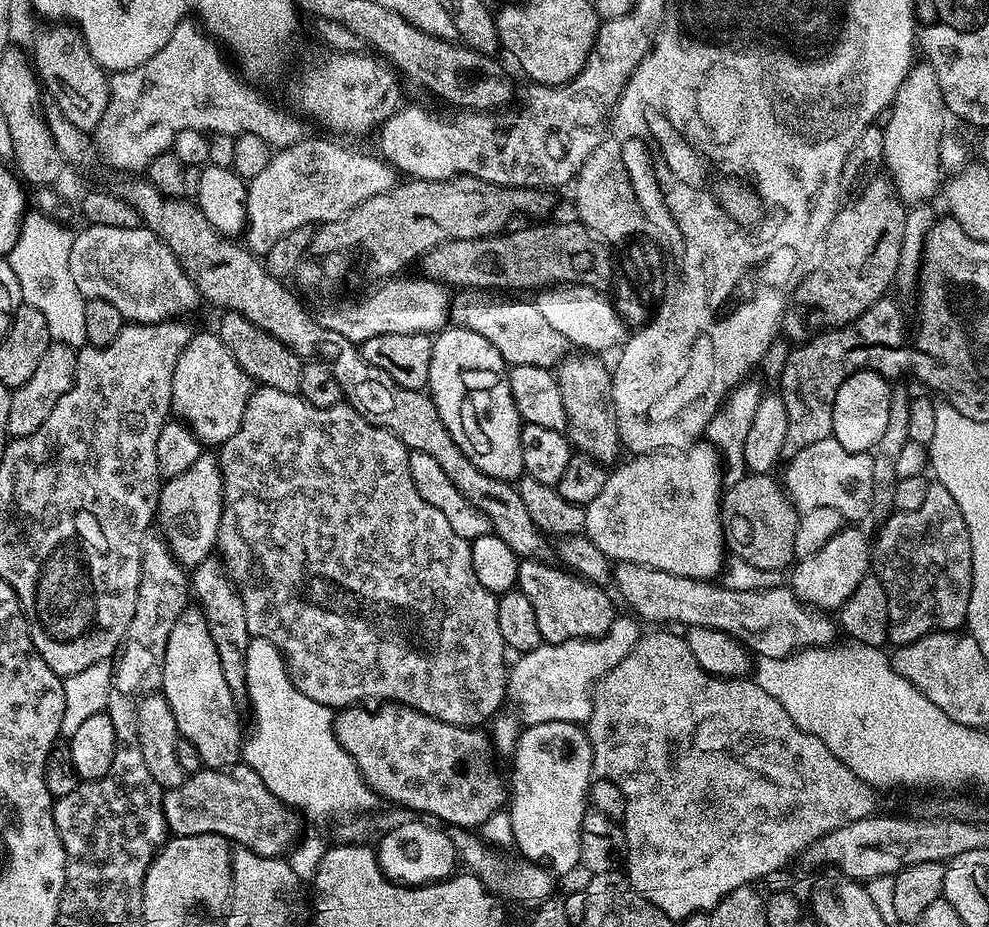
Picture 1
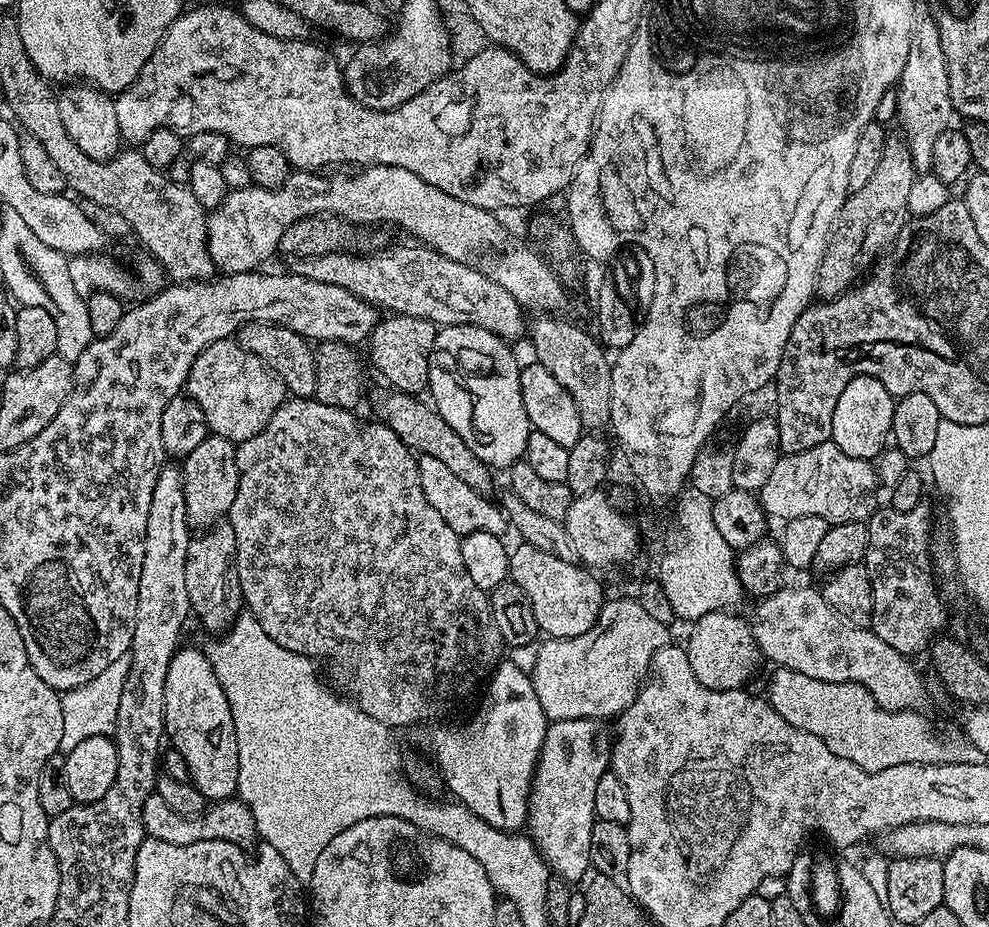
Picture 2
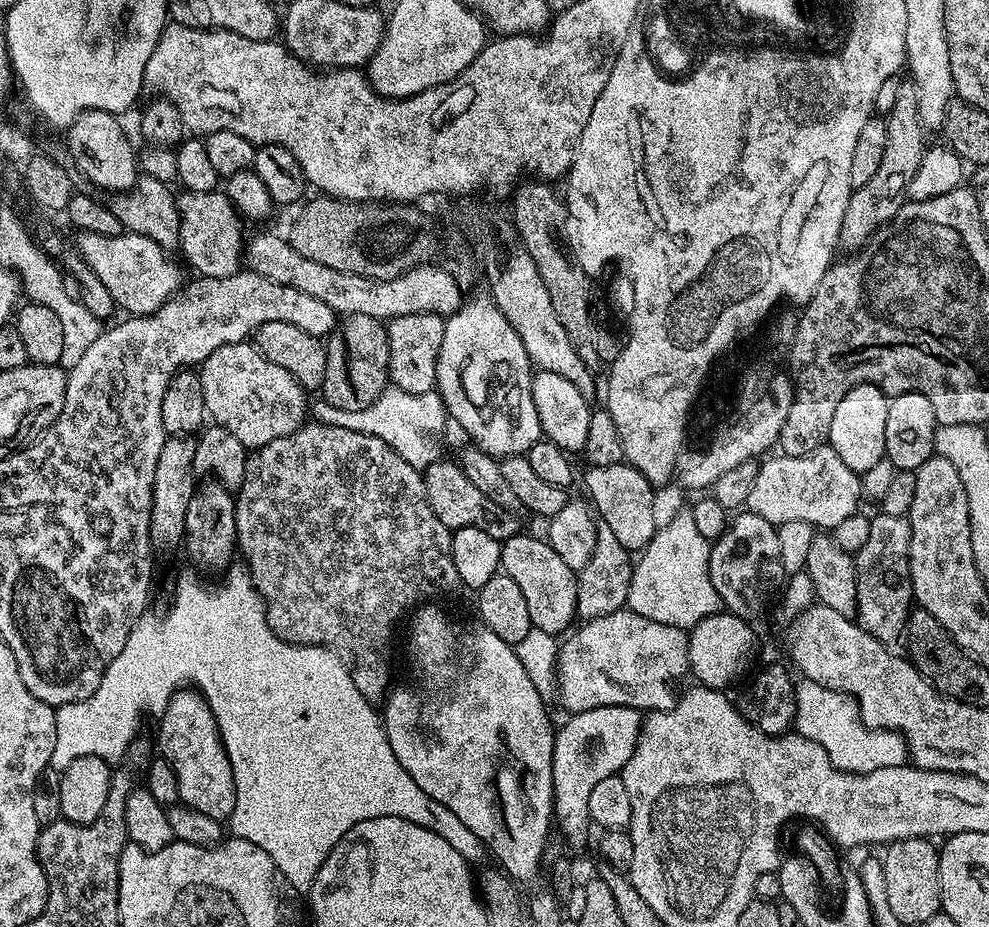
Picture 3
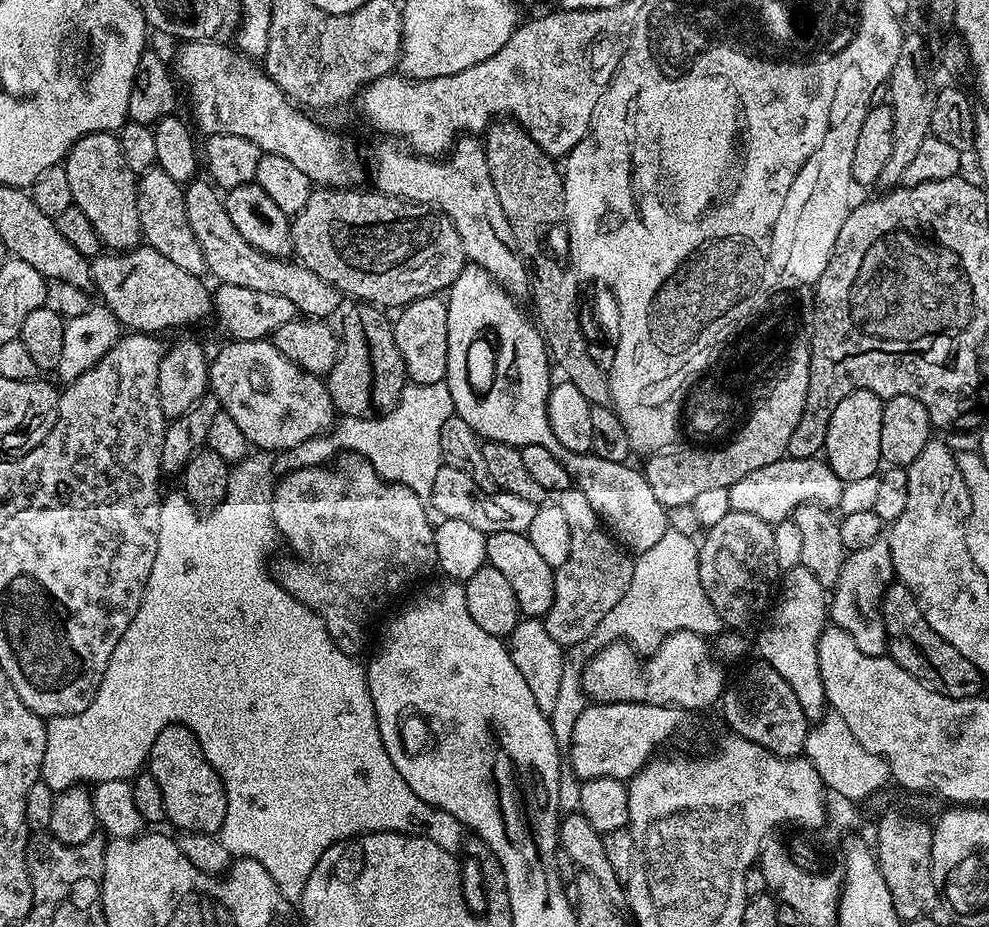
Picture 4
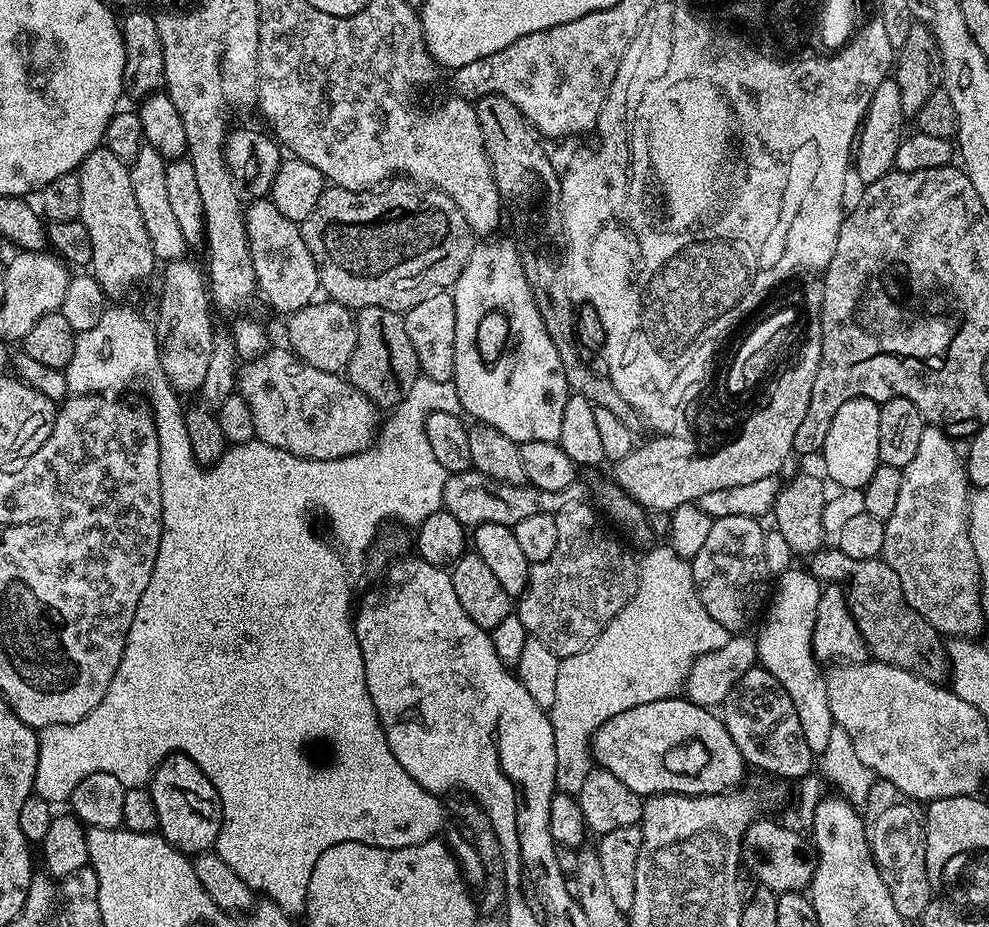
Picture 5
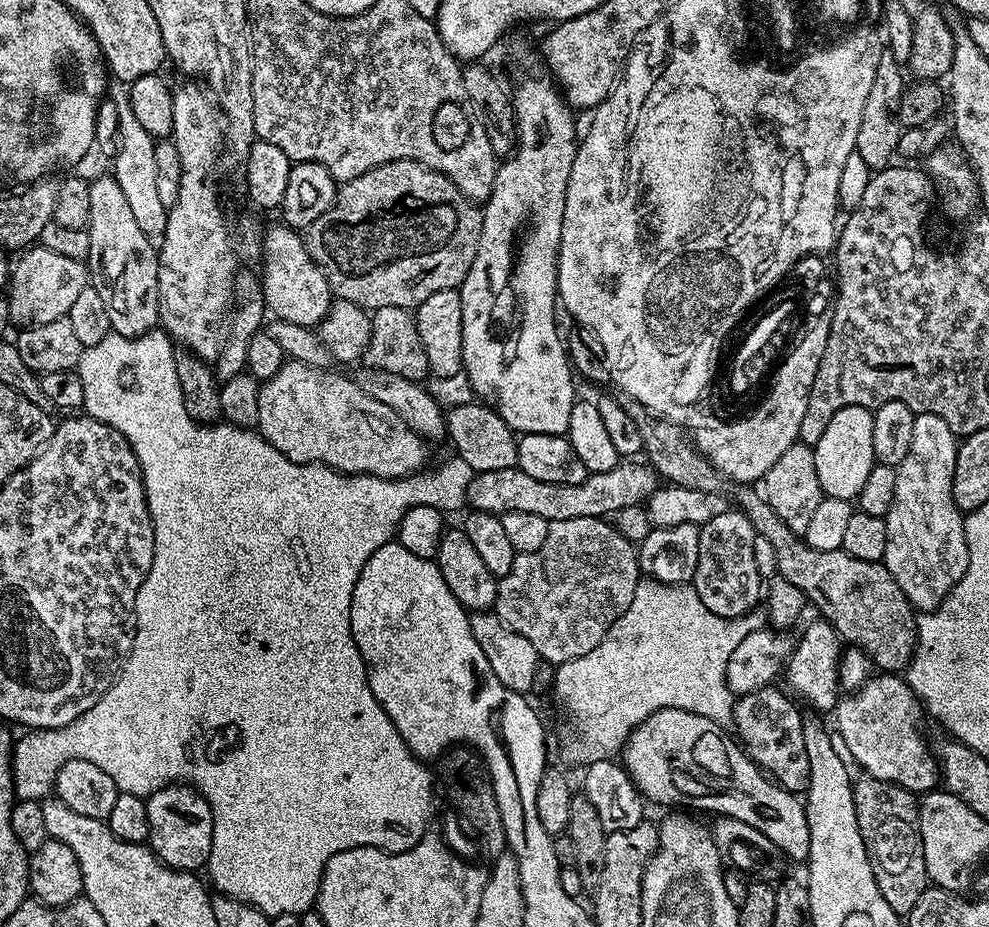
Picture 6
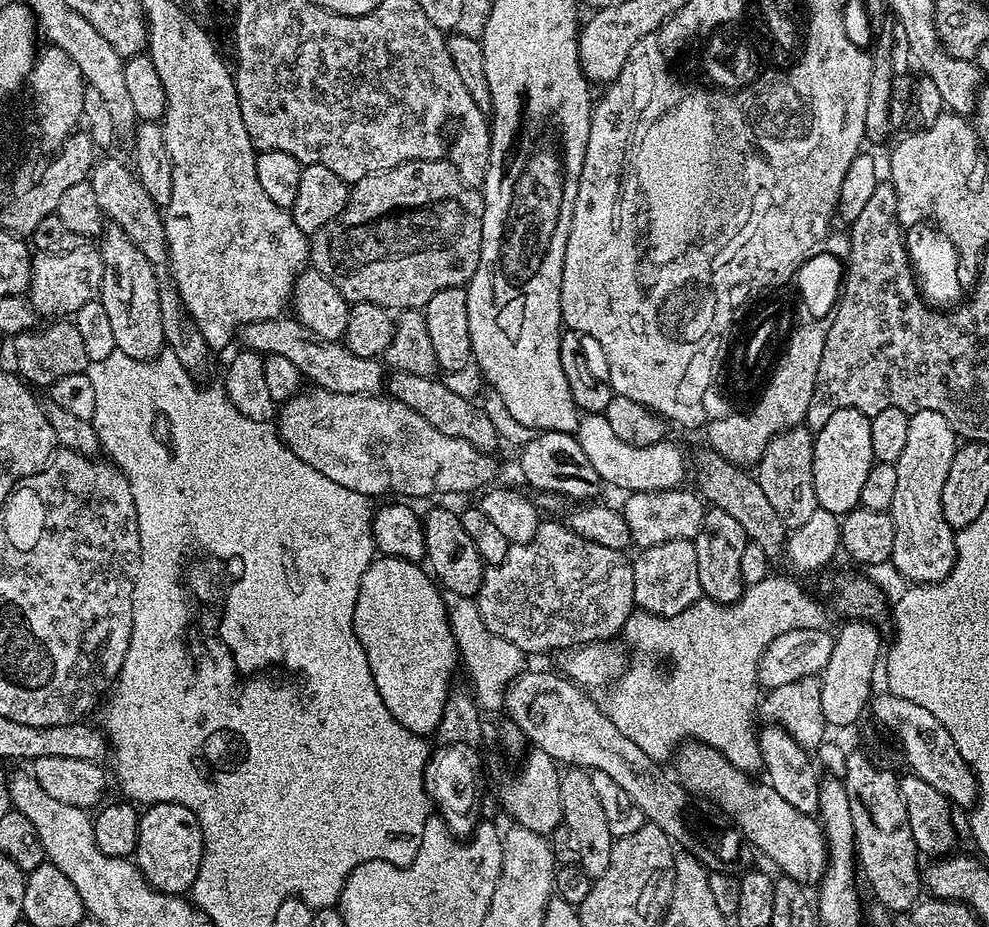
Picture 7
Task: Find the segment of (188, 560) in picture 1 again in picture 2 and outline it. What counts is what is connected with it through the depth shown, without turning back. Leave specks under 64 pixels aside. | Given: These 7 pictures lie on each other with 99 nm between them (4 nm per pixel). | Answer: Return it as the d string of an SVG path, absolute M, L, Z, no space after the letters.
M210 434L195 450L190 450L188 456L183 457L182 471L189 525L196 530L207 530L221 523L227 517L230 506L234 506L234 498L238 494L240 471L236 445L231 440Z

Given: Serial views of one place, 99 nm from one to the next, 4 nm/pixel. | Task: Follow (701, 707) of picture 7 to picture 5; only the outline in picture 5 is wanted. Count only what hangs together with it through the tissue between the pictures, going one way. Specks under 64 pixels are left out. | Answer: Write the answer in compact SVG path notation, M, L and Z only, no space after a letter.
M670 546L664 548L649 547L644 560L639 561L640 577L634 598L610 618L610 622L598 634L598 638L588 648L578 654L563 657L558 666L558 682L555 683L554 704L548 717L554 730L554 758L556 759L557 789L571 796L577 796L582 790L586 774L594 766L592 759L592 736L614 714L622 710L634 710L634 706L646 706L646 702L671 700L676 692L685 687L694 662L702 654L726 646L730 633L710 614L696 593L696 583L691 563L680 556Z

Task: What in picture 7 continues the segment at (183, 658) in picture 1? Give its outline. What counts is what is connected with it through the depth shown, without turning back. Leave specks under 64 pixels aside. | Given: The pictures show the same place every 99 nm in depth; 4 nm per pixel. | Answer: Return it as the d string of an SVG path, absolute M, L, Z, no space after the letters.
M162 802L150 804L143 809L138 826L138 846L134 863L140 869L141 874L148 880L148 885L160 892L171 896L187 893L192 883L198 878L198 870L202 866L202 854L204 853L204 839L202 838L202 826L198 818L186 806L174 802Z

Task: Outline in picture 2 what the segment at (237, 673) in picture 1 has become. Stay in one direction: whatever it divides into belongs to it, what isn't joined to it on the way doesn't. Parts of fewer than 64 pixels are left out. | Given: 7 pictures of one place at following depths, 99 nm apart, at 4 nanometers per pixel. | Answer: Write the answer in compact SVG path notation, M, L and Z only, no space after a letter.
M226 522L213 525L211 528L195 535L187 546L185 583L186 594L189 595L192 611L203 628L216 632L212 634L222 634L231 628L244 608L243 596L241 594L240 579L237 574L237 538L234 537L234 530Z

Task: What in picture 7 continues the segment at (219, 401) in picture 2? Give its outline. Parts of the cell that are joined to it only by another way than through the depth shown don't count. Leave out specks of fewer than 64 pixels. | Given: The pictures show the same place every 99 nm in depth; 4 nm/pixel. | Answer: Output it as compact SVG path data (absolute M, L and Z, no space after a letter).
M317 387L311 391L300 390L279 405L279 434L286 447L298 454L306 466L314 466L318 474L326 474L330 482L338 482L338 486L346 486L346 490L358 490L358 494L369 498L412 498L408 496L440 496L443 492L472 492L475 488L484 490L495 481L492 480L496 476L495 455L470 446L470 442L462 438L450 438L450 434L434 430L422 414L410 410L410 406L401 400L380 394L334 394Z

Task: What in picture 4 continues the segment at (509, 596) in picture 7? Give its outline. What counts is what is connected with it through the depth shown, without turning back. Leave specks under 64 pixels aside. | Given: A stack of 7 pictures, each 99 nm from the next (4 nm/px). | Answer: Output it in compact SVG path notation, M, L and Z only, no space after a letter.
M567 488L559 493L558 503L570 526L570 554L564 565L555 569L554 602L542 621L558 644L571 646L591 636L594 626L622 602L622 594L630 587L634 560L606 531L582 490Z

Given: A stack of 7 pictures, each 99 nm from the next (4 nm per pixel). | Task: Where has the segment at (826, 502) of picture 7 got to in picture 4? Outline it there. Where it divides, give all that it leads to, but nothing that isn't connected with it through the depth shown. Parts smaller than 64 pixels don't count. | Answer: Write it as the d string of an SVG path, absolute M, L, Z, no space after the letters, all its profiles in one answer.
M854 390L854 394L846 394L838 402L830 418L830 430L826 430L823 455L840 480L870 478L881 471L883 409L884 400L870 390Z

